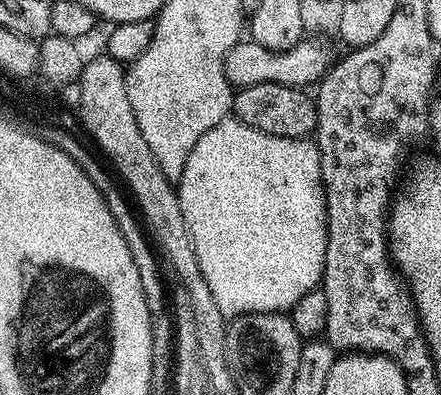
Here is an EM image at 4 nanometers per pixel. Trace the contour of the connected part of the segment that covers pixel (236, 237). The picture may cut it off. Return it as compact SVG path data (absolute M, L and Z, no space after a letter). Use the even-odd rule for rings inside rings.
M228 117L220 125L208 129L200 141L196 141L196 149L188 153L188 165L184 165L184 173L177 180L176 190L180 209L184 213L184 221L188 225L190 240L196 253L196 261L200 265L200 273L204 273L204 281L208 281L208 289L212 292L212 298L216 305L220 305L220 313L227 317L236 315L251 315L252 313L264 313L276 311L289 312L291 307L304 297L304 293L315 290L322 282L322 270L326 264L326 190L322 184L322 170L320 169L320 153L317 142L309 138L285 139L269 135L242 123L236 117Z

